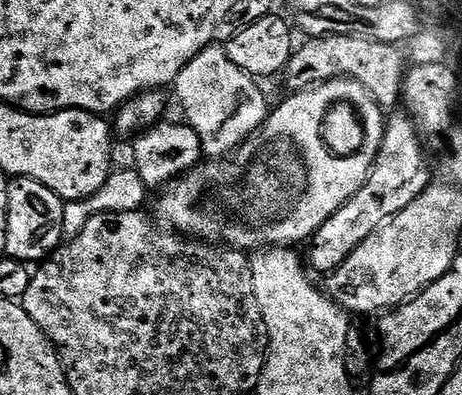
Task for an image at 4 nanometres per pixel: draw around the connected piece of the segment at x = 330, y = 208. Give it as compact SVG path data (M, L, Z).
M337 78L331 82L314 86L310 90L302 90L298 94L290 94L286 96L286 99L275 110L273 107L267 113L265 120L262 121L262 126L258 129L258 133L250 135L249 140L242 143L229 157L203 161L195 166L194 169L189 170L187 174L182 174L179 178L174 179L174 181L166 183L164 189L159 193L163 194L159 196L154 210L152 209L153 217L159 223L167 222L170 225L167 227L173 228L175 231L181 232L191 239L209 240L211 243L225 244L229 249L243 252L257 252L267 248L290 248L295 245L293 242L303 241L302 243L305 243L313 238L314 233L337 210L344 208L344 204L348 204L348 200L352 200L352 196L356 196L356 192L360 192L360 188L364 188L364 184L370 175L372 164L380 152L380 144L384 140L387 121L388 118L384 113L383 107L375 102L372 95L366 93L366 89L359 82L354 82L350 78Z

